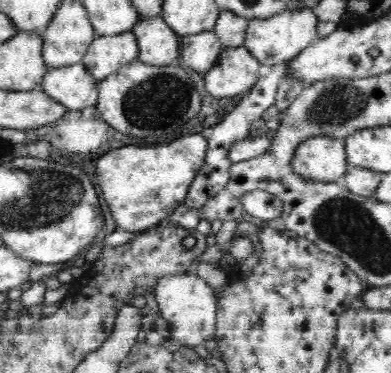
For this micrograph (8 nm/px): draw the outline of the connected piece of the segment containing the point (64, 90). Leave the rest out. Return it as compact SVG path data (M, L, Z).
M84 62L49 69L41 90L65 105L67 111L81 111L98 102L97 80L87 72Z

